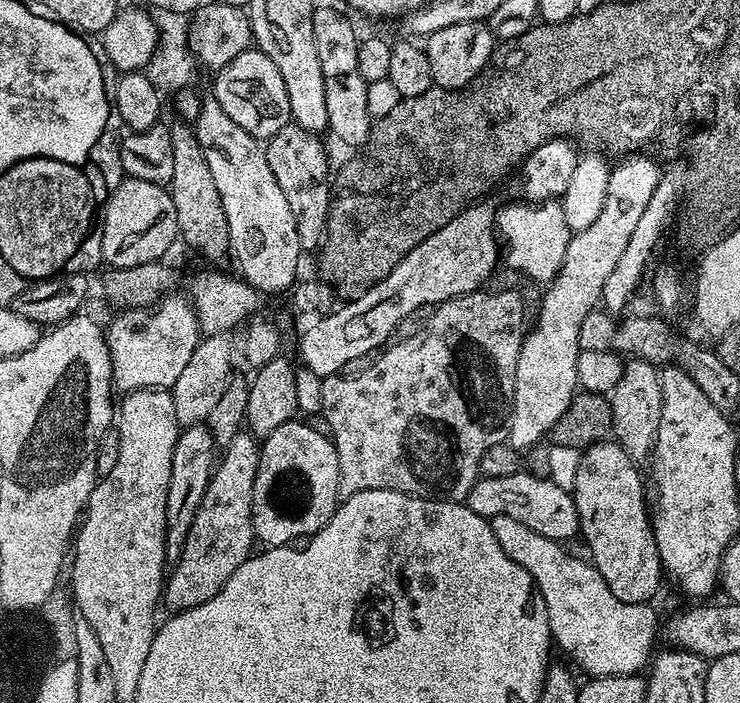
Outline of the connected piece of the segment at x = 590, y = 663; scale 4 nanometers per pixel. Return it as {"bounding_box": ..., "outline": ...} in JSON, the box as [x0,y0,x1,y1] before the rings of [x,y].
{"bounding_box":[490,516,656,677],"outline":[[[493,516],[490,523],[498,546],[502,546],[506,555],[514,558],[514,562],[518,562],[518,566],[530,574],[533,584],[542,594],[555,647],[559,651],[561,648],[577,669],[580,667],[582,671],[588,672],[584,674],[589,677],[635,676],[649,667],[653,655],[652,643],[656,640],[656,612],[651,603],[627,604],[622,602],[622,598],[614,598],[614,590],[610,590],[606,578],[602,578],[595,564],[571,556],[561,541],[542,538],[542,534],[530,530],[530,526],[522,526],[522,522],[514,522],[514,518]]]}

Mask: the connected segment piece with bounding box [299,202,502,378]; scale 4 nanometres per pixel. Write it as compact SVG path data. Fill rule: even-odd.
M477 202L464 211L458 213L442 230L430 234L426 242L418 242L414 250L382 278L370 290L366 290L360 296L349 299L340 309L329 311L321 315L304 333L300 336L300 361L305 368L314 370L321 378L325 376L335 376L343 373L347 364L352 364L355 360L363 361L367 352L375 353L381 346L389 343L392 331L403 322L407 316L415 314L419 308L427 309L429 306L435 306L444 300L452 300L456 296L465 296L471 292L479 292L485 287L484 284L492 276L492 271L496 268L496 259L499 261L502 256L501 249L498 247L498 236L494 231L494 208L485 202Z

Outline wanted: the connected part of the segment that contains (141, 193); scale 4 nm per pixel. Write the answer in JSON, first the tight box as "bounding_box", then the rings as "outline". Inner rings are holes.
{"bounding_box":[102,178,180,269],"outline":[[[131,178],[121,179],[120,185],[108,195],[108,200],[105,202],[102,209],[102,254],[104,255],[103,263],[109,269],[113,268],[129,268],[130,266],[142,266],[143,264],[155,264],[165,259],[164,255],[172,248],[172,243],[177,243],[180,231],[178,230],[178,214],[174,214],[174,202],[172,201],[171,191],[165,185],[155,184],[154,182],[142,182],[141,180],[133,180]]]}

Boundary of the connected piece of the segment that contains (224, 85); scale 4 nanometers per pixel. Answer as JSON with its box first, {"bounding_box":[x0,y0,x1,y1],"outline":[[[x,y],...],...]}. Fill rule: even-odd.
{"bounding_box":[214,46,292,142],"outline":[[[253,46],[248,48],[234,62],[230,62],[225,68],[215,73],[216,92],[214,98],[246,130],[257,140],[267,142],[282,126],[286,126],[292,120],[290,110],[290,98],[286,98],[286,82],[282,82],[282,74],[278,74],[278,66],[266,58],[266,54]]]}

